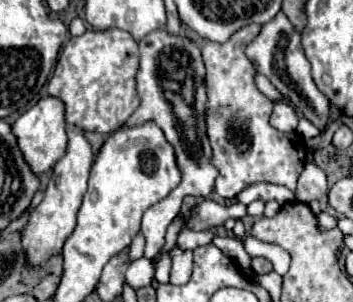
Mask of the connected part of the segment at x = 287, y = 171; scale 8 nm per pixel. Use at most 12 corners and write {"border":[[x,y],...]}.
{"border":[[247,24],[201,48],[205,124],[225,200],[295,190],[307,156],[269,124]]}

